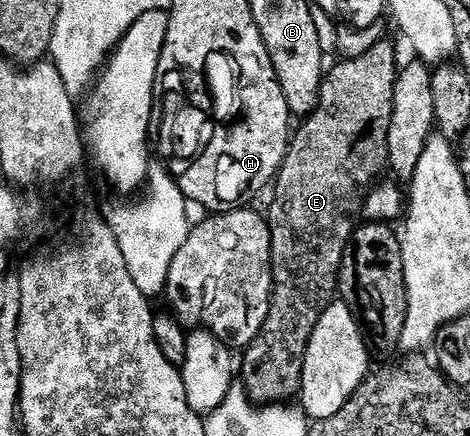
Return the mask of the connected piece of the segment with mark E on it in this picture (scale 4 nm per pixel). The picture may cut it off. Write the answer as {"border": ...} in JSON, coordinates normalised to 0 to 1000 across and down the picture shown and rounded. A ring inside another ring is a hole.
{"border":[[[821,85],[806,94],[806,103],[796,103],[787,117],[772,122],[772,131],[755,131],[753,135],[726,135],[717,140],[717,147],[706,147],[704,161],[694,170],[691,183],[683,190],[683,211],[679,213],[679,232],[674,234],[674,248],[653,266],[647,266],[640,294],[630,294],[628,307],[621,312],[615,346],[606,353],[606,367],[598,381],[598,390],[589,394],[589,408],[579,422],[577,440],[581,438],[581,468],[574,470],[572,484],[568,482],[568,500],[572,507],[572,523],[577,525],[577,599],[581,601],[581,677],[572,683],[572,716],[568,718],[568,736],[560,736],[560,755],[543,773],[543,782],[530,789],[528,796],[519,798],[517,814],[521,814],[521,826],[511,826],[509,833],[509,869],[517,881],[521,899],[530,904],[532,915],[538,917],[540,927],[547,929],[598,929],[609,920],[621,917],[615,915],[634,904],[640,894],[640,867],[645,865],[645,837],[649,835],[649,821],[653,819],[653,791],[662,782],[662,768],[670,764],[670,745],[679,745],[679,727],[687,727],[691,711],[711,695],[719,683],[719,640],[723,635],[723,608],[732,594],[732,576],[740,567],[740,557],[751,544],[751,532],[760,528],[764,518],[764,505],[770,500],[774,479],[777,479],[777,456],[783,452],[787,438],[794,436],[798,422],[813,408],[811,399],[821,399],[826,378],[828,378],[828,344],[823,342],[823,305],[832,305],[832,259],[836,257],[836,234],[840,232],[840,186],[845,183],[845,167],[849,161],[849,142],[845,144],[845,117],[836,110],[834,87]]]}

